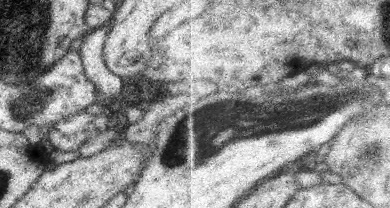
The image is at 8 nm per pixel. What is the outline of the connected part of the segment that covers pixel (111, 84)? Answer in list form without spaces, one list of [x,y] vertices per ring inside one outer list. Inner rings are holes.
[[[102,27],[91,31],[84,38],[83,45],[79,51],[86,78],[107,97],[108,103],[112,98],[121,97],[123,85],[121,77],[109,71],[103,60],[102,49],[109,32],[109,27]]]

